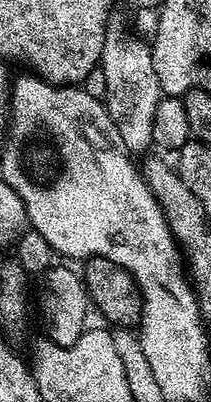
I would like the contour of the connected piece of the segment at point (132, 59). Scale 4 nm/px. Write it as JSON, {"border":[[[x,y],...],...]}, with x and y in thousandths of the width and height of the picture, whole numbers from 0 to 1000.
{"border":[[[526,47],[512,55],[474,184],[483,182],[483,201],[502,209],[493,259],[521,279],[531,306],[550,306],[550,326],[569,326],[569,346],[588,346],[597,378],[649,386],[673,378],[687,383],[697,378],[687,371],[730,361],[720,296],[777,234],[758,219],[758,197],[739,197],[716,114],[697,104],[687,112],[645,85],[611,77],[611,67],[559,47]]]}

